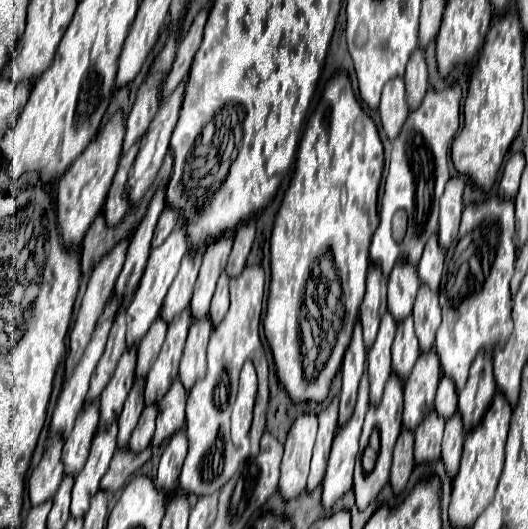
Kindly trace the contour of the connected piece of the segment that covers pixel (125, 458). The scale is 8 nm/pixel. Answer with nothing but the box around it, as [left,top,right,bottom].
[100,446,152,492]

